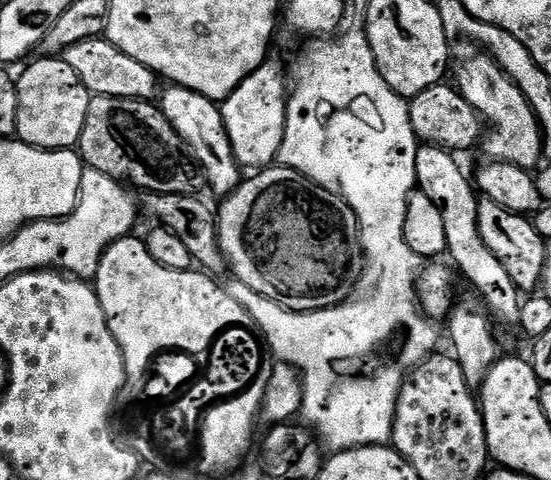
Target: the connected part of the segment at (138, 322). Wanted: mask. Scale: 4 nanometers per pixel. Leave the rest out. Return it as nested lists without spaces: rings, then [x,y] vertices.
[[[131,234],[118,240],[100,258],[98,275],[92,284],[100,298],[108,330],[122,347],[126,378],[138,381],[146,360],[154,348],[190,348],[201,352],[209,344],[212,334],[222,332],[222,326],[232,322],[248,324],[248,310],[232,298],[225,287],[217,284],[201,270],[181,272],[168,270],[156,262],[146,249],[145,239]]]

